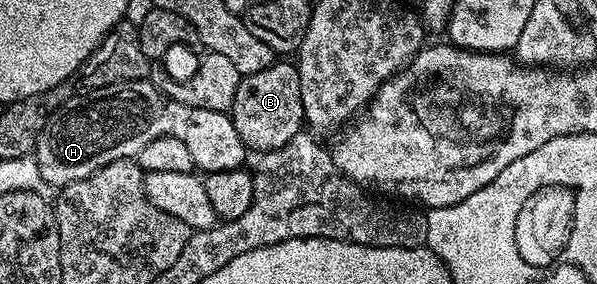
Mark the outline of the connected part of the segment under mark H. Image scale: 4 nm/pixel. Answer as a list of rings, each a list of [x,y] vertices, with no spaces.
[[[145,79],[126,80],[124,84],[109,84],[106,88],[84,95],[87,96],[84,100],[76,99],[70,106],[54,113],[41,130],[39,137],[35,139],[33,155],[41,170],[43,181],[52,189],[64,188],[73,182],[89,178],[109,162],[138,157],[139,152],[145,150],[145,146],[149,146],[149,142],[162,136],[172,136],[180,142],[185,142],[185,146],[189,146],[189,154],[193,154],[193,162],[200,173],[232,172],[234,168],[244,167],[243,159],[249,156],[249,149],[241,142],[241,134],[237,134],[237,126],[233,126],[228,113],[177,102],[156,85],[155,89],[151,83],[150,79]]]

